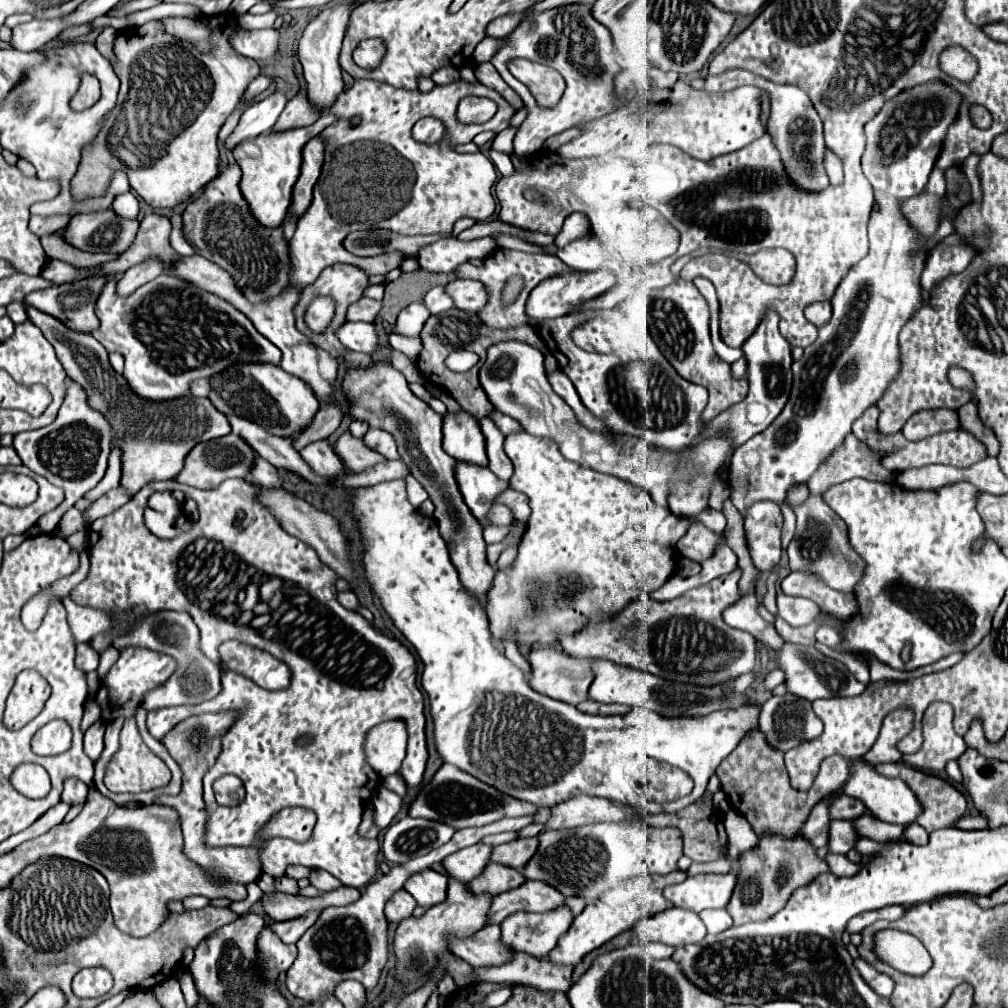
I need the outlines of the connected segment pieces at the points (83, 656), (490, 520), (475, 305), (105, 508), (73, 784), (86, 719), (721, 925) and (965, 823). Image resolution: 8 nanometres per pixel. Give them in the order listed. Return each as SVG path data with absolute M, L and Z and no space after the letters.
M79 644L79 646L77 646L75 664L77 664L77 668L81 668L81 670L85 670L85 672L97 670L97 666L99 666L99 654L93 652L93 648L91 648L89 644Z
M493 504L491 512L487 516L487 524L491 524L491 526L507 526L507 524L511 524L511 520L513 520L513 514L503 504Z
M451 280L445 286L445 292L449 292L453 298L455 308L465 312L479 312L487 300L485 286L481 286L477 280Z
M119 486L119 488L115 488L115 490L109 490L105 496L101 496L97 502L93 502L93 504L83 512L87 526L93 524L93 520L97 520L97 518L107 516L109 512L115 512L115 510L117 510L119 506L123 506L129 498L131 498L131 496L125 492L123 486Z
M67 780L65 782L65 790L61 794L61 800L69 806L75 806L75 804L83 804L87 800L87 784L79 782L79 780Z
M93 698L93 700L87 700L87 704L85 704L85 716L83 716L83 724L81 724L81 728L83 730L87 730L95 720L99 720L101 718L101 708L99 704L97 704L97 700Z
M725 908L723 910L705 910L699 916L701 916L703 924L707 926L707 930L713 932L713 934L723 932L723 930L727 930L733 924L733 920L731 920L731 916L727 914Z
M963 816L961 820L957 820L955 828L961 828L961 830L983 830L983 828L987 828L987 822L985 822L985 816Z

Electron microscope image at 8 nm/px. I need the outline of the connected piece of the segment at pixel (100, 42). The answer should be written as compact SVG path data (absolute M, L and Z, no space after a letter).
M107 26L99 36L97 36L97 42L95 46L101 50L101 54L109 60L112 64L115 61L115 56L113 54L113 44L115 38L117 37L118 31L113 27Z

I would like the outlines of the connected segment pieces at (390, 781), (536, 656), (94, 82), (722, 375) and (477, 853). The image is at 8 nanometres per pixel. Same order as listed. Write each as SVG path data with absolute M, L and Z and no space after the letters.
M393 774L393 776L387 776L385 780L383 780L383 784L389 788L389 790L393 790L393 792L397 792L399 796L405 796L405 790L407 790L407 784L405 784L405 780L401 778L401 774Z
M535 648L527 654L527 660L531 662L531 680L529 680L529 684L531 684L533 690L537 690L537 692L541 692L549 698L573 704L573 706L587 700L587 690L593 682L593 672L589 672L591 670L589 668L591 660L571 658L563 650L557 650L557 648Z
M85 74L81 80L81 86L77 90L77 94L71 100L71 108L73 110L85 110L91 108L97 100L101 98L101 90L99 90L99 80L91 74Z
M679 278L677 282L651 292L649 332L663 356L685 380L701 384L709 390L709 404L701 416L705 422L713 420L719 412L741 402L747 396L747 378L735 378L731 374L731 366L723 362L713 350L709 338L709 308L693 282Z
M473 844L473 848L461 848L461 852L453 852L453 856L447 856L441 862L443 870L449 878L471 882L489 864L491 850L493 848L487 844Z

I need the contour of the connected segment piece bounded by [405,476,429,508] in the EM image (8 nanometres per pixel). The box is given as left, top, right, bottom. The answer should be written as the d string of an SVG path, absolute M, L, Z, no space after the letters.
M407 476L405 478L405 482L407 482L407 494L409 494L409 502L415 506L415 508L419 508L429 496L427 496L427 492L425 492L425 488L413 478L413 476Z

